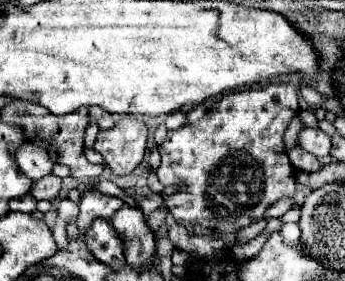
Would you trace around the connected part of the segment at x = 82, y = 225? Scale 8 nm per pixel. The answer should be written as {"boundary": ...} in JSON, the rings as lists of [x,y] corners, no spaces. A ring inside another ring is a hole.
{"boundary":[[[85,191],[81,193],[81,199],[79,199],[79,217],[77,217],[77,227],[79,227],[79,233],[83,235],[89,227],[91,227],[91,221],[97,219],[97,217],[103,217],[103,219],[111,219],[113,213],[121,207],[121,199],[117,197],[109,197],[109,195],[103,195],[99,191]]]}

